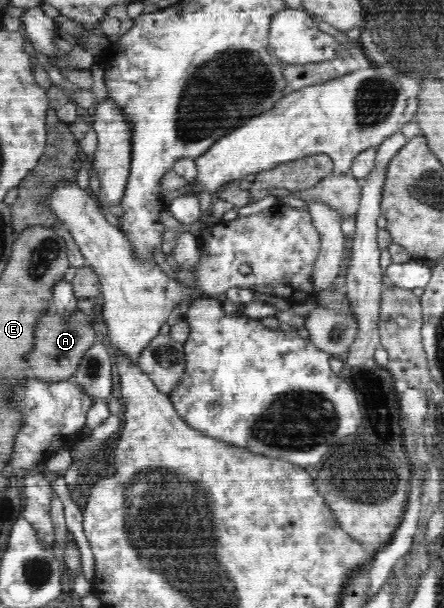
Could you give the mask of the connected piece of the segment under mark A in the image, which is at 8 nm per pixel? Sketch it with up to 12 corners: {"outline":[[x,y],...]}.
{"outline":[[44,314],[32,375],[46,383],[72,378],[97,341],[92,319]]}

